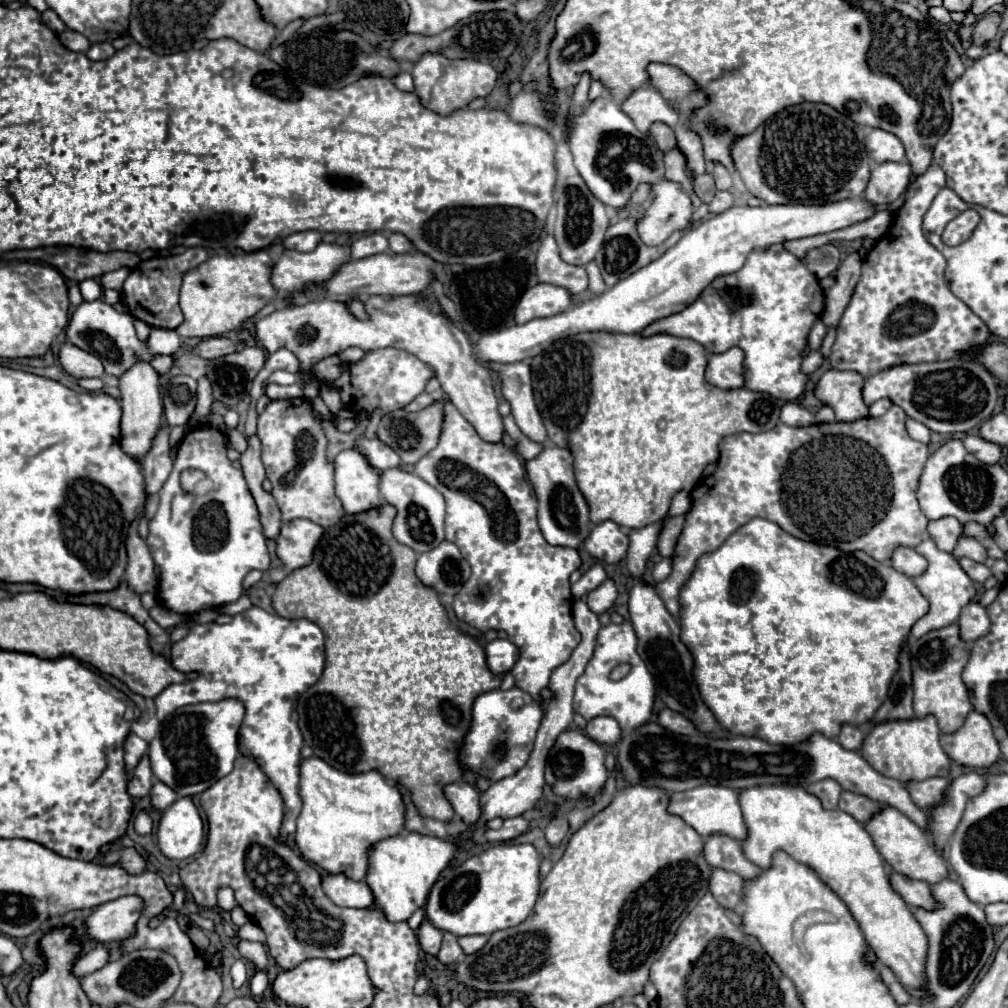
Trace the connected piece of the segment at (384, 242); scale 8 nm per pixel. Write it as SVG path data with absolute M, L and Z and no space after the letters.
M374 232L374 234L366 234L360 236L358 240L352 242L352 260L360 260L360 258L368 258L374 254L382 254L388 250L388 238L382 232Z

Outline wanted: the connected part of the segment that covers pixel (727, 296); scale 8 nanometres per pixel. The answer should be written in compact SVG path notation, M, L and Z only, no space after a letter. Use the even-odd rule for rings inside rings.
M774 244L766 250L752 250L748 254L748 260L740 272L734 272L732 276L720 276L716 278L696 300L696 304L690 304L680 316L668 316L668 320L660 320L660 324L652 324L652 328L646 328L642 336L668 332L674 336L688 336L696 342L700 342L710 354L722 352L732 346L742 348L744 352L744 388L754 392L768 392L770 396L776 396L784 402L794 402L804 394L808 374L802 372L802 354L808 344L808 334L814 326L814 322L824 312L824 290L818 284L818 278L794 256L790 254L782 244Z

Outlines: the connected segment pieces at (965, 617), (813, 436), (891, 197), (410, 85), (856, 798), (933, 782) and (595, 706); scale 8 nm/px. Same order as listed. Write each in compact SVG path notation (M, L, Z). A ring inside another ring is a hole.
M978 602L966 604L964 612L960 614L958 626L960 626L960 634L964 636L964 640L978 640L990 628L990 620L988 620L986 608L982 608Z
M892 406L884 416L878 418L868 416L854 422L812 424L806 428L794 428L780 422L768 432L740 432L722 438L716 472L712 476L700 478L690 492L692 504L686 512L684 528L672 554L672 574L668 576L668 580L662 580L654 586L656 594L666 602L668 612L672 616L678 616L680 604L676 600L676 592L680 592L684 576L692 572L692 564L696 564L696 560L704 552L712 552L712 548L716 548L716 544L720 544L720 540L724 540L728 532L734 532L736 528L740 528L740 524L752 520L752 516L764 516L766 520L780 524L780 528L800 540L828 544L846 552L862 550L880 562L888 562L894 548L898 546L916 548L916 544L924 540L928 526L928 518L916 504L916 480L928 460L928 446L908 436L904 420L904 410ZM886 466L892 484L892 504L886 486Z
M882 162L872 170L866 200L872 200L872 204L892 204L906 192L910 178L912 168L908 162Z
M400 72L394 80L392 80L402 92L414 92L414 82L412 82L412 76L406 74L406 72Z
M842 792L840 794L840 802L838 802L838 808L848 812L850 816L854 816L860 824L866 824L882 806L874 800L870 800L868 796L862 796L862 794L854 794L854 792Z
M932 776L922 782L908 780L906 790L910 792L910 798L916 806L932 808L932 804L936 804L936 800L940 800L940 792L944 792L944 784L948 784L948 778Z
M624 620L622 624L602 626L596 636L596 648L586 666L586 672L576 682L574 710L586 720L592 720L596 716L612 716L616 718L620 728L628 732L628 728L638 728L640 724L646 724L650 720L654 698L656 698L656 684L644 660L640 660L636 652L636 634L630 620ZM620 664L630 664L630 672L614 680L610 674Z

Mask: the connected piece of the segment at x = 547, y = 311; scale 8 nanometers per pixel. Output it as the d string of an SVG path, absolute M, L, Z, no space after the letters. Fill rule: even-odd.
M536 284L524 292L516 306L516 322L524 324L534 318L550 318L572 308L572 294L556 284Z

